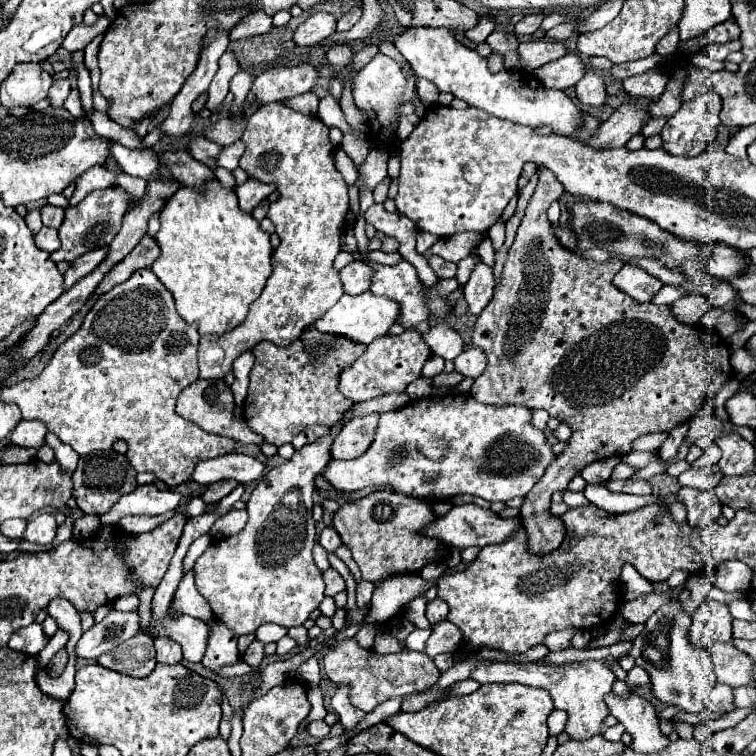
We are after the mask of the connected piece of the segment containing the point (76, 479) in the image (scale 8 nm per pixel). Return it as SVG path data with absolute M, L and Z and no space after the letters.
M115 450L91 452L79 458L79 466L73 472L73 496L77 498L77 506L85 514L105 514L123 494L135 490L137 472L131 468L129 460Z

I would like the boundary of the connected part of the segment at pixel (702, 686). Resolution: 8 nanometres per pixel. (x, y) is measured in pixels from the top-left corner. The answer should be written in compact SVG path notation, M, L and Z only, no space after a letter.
M669 596L669 600L645 622L645 630L633 640L629 654L635 658L637 666L651 674L651 686L657 700L675 704L685 712L701 712L705 710L703 698L715 686L715 670L711 656L689 644L689 624L691 616L683 610L681 600Z

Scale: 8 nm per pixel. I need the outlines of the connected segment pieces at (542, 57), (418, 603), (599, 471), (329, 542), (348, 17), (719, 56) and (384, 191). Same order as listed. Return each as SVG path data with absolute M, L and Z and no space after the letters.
M531 40L519 44L519 56L523 60L525 70L535 70L543 64L549 64L551 60L557 60L567 54L567 48L563 42L557 40Z
M419 596L419 598L411 600L411 602L405 606L403 616L405 616L407 620L411 620L417 628L431 628L429 620L427 620L427 616L425 616L425 608L427 608L427 600L425 600L423 596Z
M611 456L611 458L607 458L607 460L597 460L597 462L589 464L589 466L585 466L585 468L581 470L581 476L585 478L587 484L605 484L605 482L609 480L611 470L613 470L619 462L621 462L619 456Z
M323 528L323 532L319 534L319 544L321 544L327 552L335 552L339 546L343 546L341 536L339 536L333 528Z
M357 6L355 10L349 10L343 18L339 18L339 22L337 22L337 32L349 30L349 28L361 18L361 14L363 14L363 8L361 8L361 6Z
M735 40L735 42L727 42L727 44L709 44L705 46L701 52L709 58L715 58L715 60L725 60L729 52L733 50L741 50L741 42Z
M387 176L380 184L373 190L374 202L381 203L387 199L388 190L390 187L390 178Z

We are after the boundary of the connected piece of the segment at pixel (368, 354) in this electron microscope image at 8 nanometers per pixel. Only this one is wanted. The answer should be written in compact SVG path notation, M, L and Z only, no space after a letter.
M405 330L399 336L385 334L377 340L373 340L367 346L365 354L359 356L353 362L353 366L349 366L345 372L341 372L339 392L353 402L371 400L371 398L385 396L391 392L405 392L407 386L421 376L421 368L423 368L425 360L429 360L429 356L431 356L431 348L425 344L421 334L417 334L415 330Z

